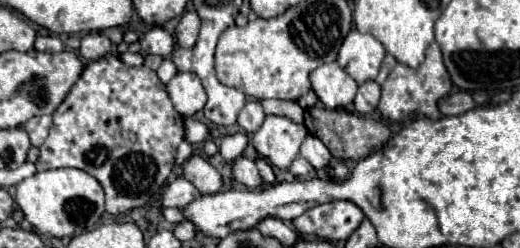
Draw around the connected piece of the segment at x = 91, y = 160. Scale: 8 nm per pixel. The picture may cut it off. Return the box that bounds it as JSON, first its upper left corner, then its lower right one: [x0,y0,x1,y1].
[35,54,183,216]

